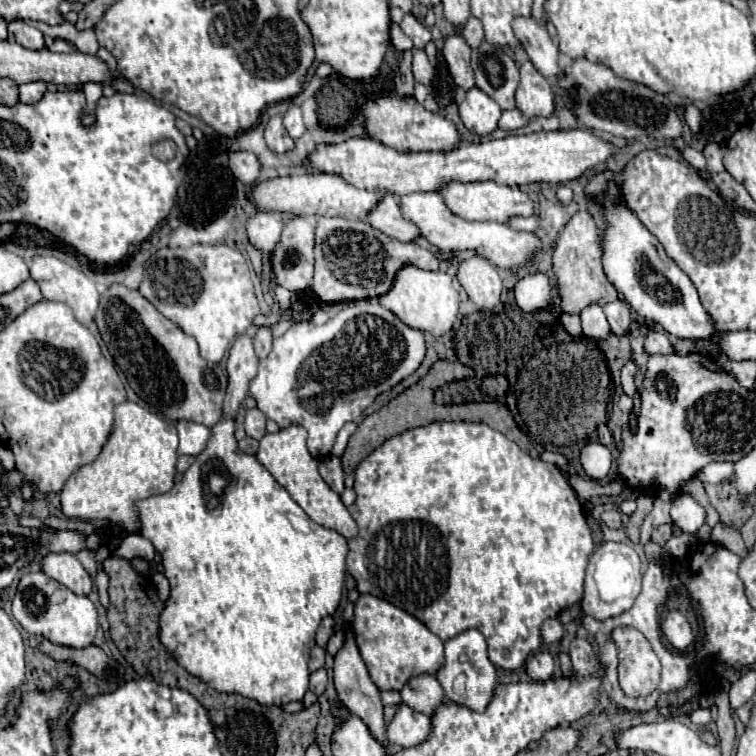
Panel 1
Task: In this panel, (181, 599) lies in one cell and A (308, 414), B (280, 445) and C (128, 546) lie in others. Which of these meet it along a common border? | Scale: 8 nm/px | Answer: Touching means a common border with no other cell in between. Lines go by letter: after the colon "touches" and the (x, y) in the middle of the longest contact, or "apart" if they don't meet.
A: touches (253, 378)
B: touches (295, 500)
C: touches (149, 540)

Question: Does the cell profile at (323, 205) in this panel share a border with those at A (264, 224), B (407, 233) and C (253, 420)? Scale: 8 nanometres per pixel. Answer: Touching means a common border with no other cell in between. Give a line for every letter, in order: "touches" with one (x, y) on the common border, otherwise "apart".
A: touches (272, 211)
B: touches (373, 205)
C: apart

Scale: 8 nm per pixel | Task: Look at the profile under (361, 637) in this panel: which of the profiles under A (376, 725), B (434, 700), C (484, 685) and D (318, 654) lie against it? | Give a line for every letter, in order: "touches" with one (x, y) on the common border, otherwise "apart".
A: touches (363, 659)
B: touches (416, 676)
C: touches (443, 658)
D: apart

